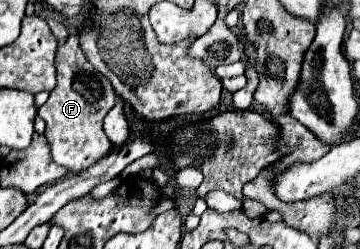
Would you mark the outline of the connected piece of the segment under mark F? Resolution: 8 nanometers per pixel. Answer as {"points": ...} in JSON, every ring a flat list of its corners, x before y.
{"points":[[71,34,65,44,57,46,55,68,57,86,49,94,49,100,37,110,37,114,47,124,45,138,51,146,53,160,69,168,69,172,83,172,111,152,113,144,103,132,103,118,113,108,117,94,111,82,87,62,85,54,79,48,79,38,75,34]]}

